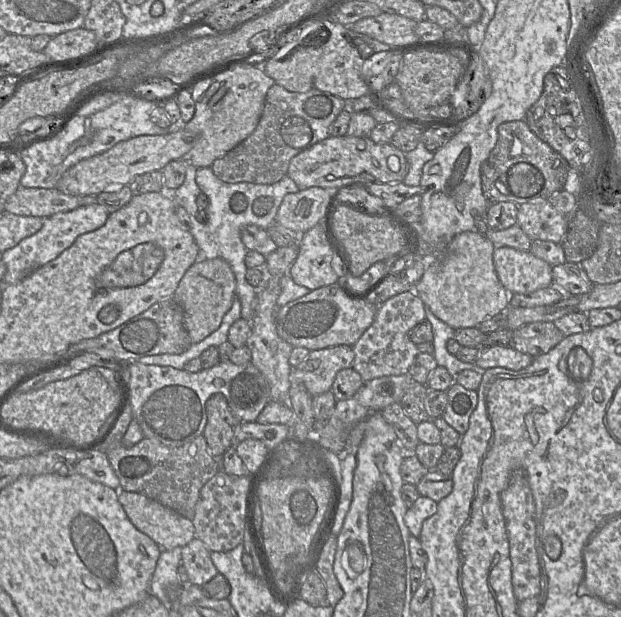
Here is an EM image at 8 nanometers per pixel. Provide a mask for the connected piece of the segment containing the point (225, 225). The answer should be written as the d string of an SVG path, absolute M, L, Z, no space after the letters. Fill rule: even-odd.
M211 167L198 168L196 173L196 183L199 186L202 193L206 194L209 198L209 205L205 209L207 215L207 222L205 224L200 223L195 216L191 219L192 228L191 234L194 237L199 252L196 258L196 262L203 262L205 260L222 258L224 259L232 268L233 273L236 279L236 290L235 298L233 300L232 306L229 311L224 315L221 325L219 328L207 336L205 339L198 343L193 343L190 348L181 353L181 354L159 354L153 356L144 356L139 359L139 361L130 361L130 362L139 362L144 365L158 365L158 366L170 366L178 370L184 370L186 363L194 358L199 358L201 353L211 346L220 346L222 343L228 340L228 332L231 325L240 319L241 317L248 322L252 322L252 319L255 315L256 306L258 303L258 295L255 287L251 286L246 280L246 271L247 266L245 264L245 256L248 249L245 247L241 239L242 229L250 224L256 225L264 230L267 230L274 222L278 212L278 209L287 194L297 193L300 191L296 183L285 175L279 182L274 184L253 184L248 182L240 182L236 184L226 183L218 179Z

